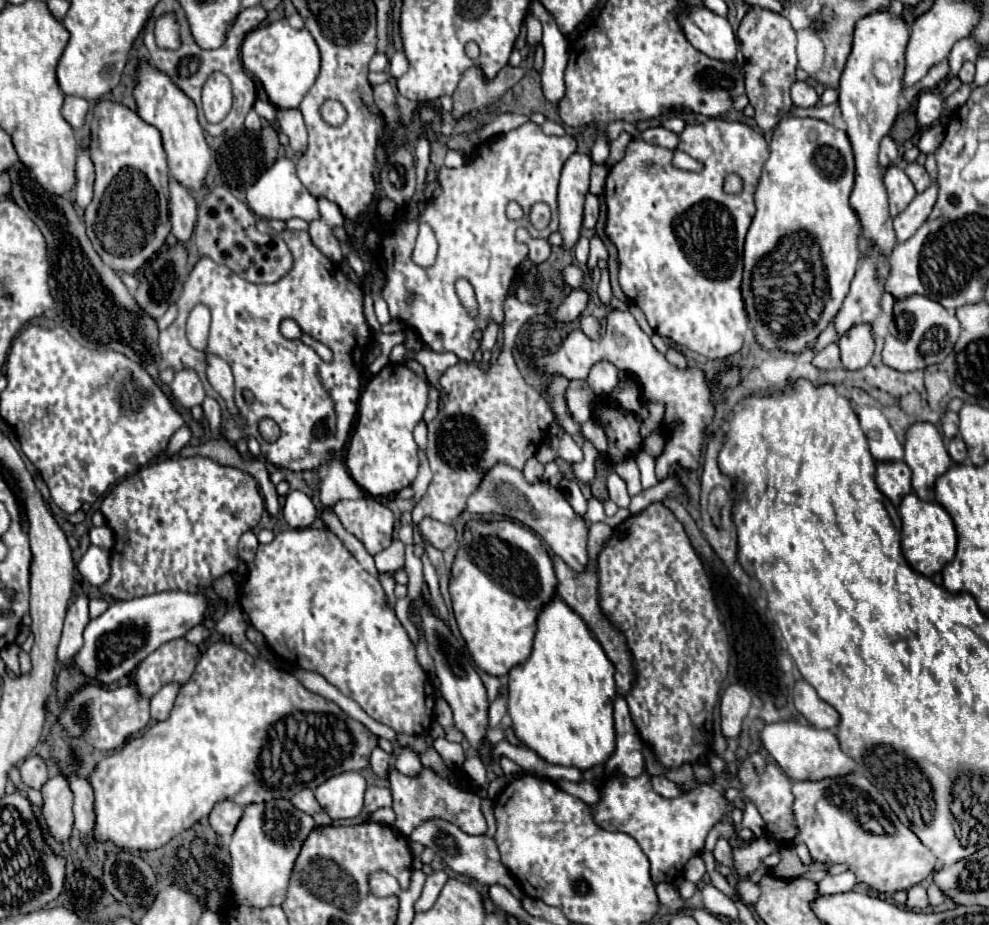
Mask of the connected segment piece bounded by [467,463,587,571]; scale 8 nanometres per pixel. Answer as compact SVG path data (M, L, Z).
M497 463L485 473L477 491L469 495L467 511L471 515L495 513L519 521L531 527L571 569L585 571L587 567L587 523L573 511L561 487L551 487L543 481L529 483L523 471L511 467L509 463Z

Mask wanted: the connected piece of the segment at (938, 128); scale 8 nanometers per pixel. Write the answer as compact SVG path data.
M933 125L933 127L925 129L923 135L921 135L921 139L919 139L919 143L917 143L917 149L921 153L933 153L941 145L943 133L945 133L943 125Z

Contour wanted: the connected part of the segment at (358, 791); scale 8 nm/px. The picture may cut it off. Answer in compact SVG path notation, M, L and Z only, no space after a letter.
M347 771L327 779L315 789L315 799L331 819L353 819L363 809L365 779L355 771Z

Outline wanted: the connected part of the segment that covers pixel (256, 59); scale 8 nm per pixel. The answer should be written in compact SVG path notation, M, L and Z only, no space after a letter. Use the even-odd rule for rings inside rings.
M287 19L251 31L241 47L241 59L245 69L261 81L269 101L279 109L297 109L319 75L319 49L315 39L305 29L295 31ZM267 43L273 45L267 47Z

